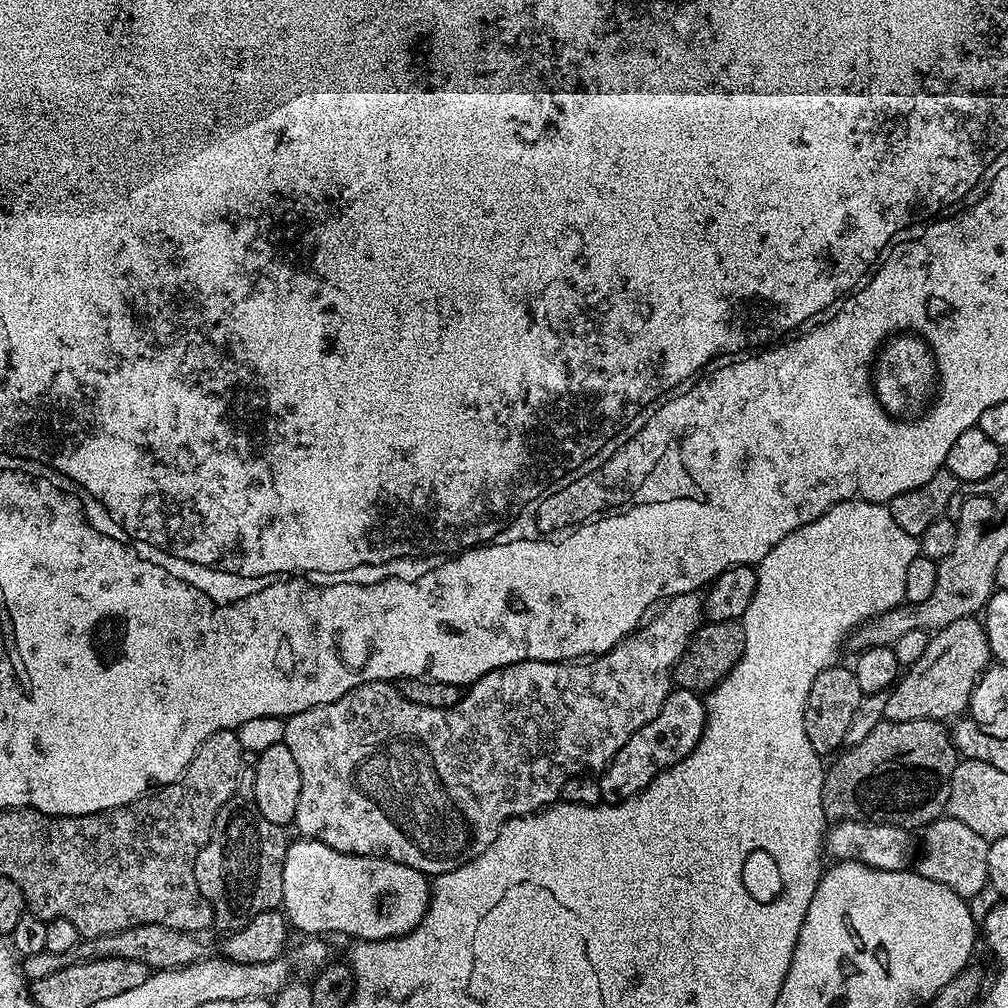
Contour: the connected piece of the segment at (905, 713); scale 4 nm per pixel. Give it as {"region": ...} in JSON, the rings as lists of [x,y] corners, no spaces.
{"region":[[[975,615],[951,622],[929,639],[926,654],[922,654],[918,662],[907,665],[906,671],[888,692],[884,719],[894,722],[911,720],[948,722],[967,713],[970,694],[993,660],[986,630]]]}

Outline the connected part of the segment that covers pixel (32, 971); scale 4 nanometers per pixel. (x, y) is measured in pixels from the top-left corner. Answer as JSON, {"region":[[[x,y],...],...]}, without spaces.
{"region":[[[143,924],[126,930],[118,930],[114,934],[102,934],[81,939],[74,950],[66,954],[53,952],[39,952],[33,956],[23,957],[22,967],[25,980],[31,982],[38,978],[46,978],[50,974],[58,974],[66,966],[82,960],[101,960],[102,958],[130,958],[130,962],[142,962],[149,970],[162,968],[181,968],[190,966],[194,961],[201,959],[200,944],[195,935],[182,930],[174,930],[170,926],[157,924]]]}

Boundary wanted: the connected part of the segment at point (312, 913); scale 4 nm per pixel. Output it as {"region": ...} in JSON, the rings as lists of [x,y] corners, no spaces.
{"region":[[[296,838],[291,841],[288,845],[288,849],[286,850],[286,858],[284,859],[284,869],[282,870],[282,894],[284,895],[284,903],[282,905],[282,911],[291,927],[293,929],[296,928],[300,932],[308,932],[304,933],[307,934],[309,937],[316,938],[319,937],[321,934],[328,934],[324,932],[337,932],[340,936],[356,936],[352,937],[355,938],[357,941],[361,940],[389,940],[390,938],[398,938],[399,936],[404,936],[410,930],[414,930],[420,923],[422,922],[422,918],[426,914],[426,910],[428,909],[428,902],[432,898],[432,890],[430,887],[430,880],[429,877],[425,876],[423,872],[419,872],[418,870],[414,870],[410,866],[406,866],[405,864],[399,864],[398,862],[394,862],[393,860],[386,860],[383,856],[355,856],[354,854],[346,854],[345,852],[339,852],[338,850],[334,850],[330,846],[326,846],[322,842],[318,842],[317,840],[309,840],[307,838]]]}

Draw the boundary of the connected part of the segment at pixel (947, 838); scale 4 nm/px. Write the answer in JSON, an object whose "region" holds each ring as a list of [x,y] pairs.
{"region":[[[941,818],[927,825],[923,829],[922,835],[924,835],[924,849],[921,852],[919,849],[918,859],[914,864],[915,871],[919,872],[920,875],[930,878],[950,890],[954,890],[954,894],[965,898],[978,894],[980,890],[989,885],[987,872],[989,841],[984,840],[982,834],[974,834],[974,830],[970,830],[970,826],[962,826],[962,822],[958,822],[957,820]]]}

